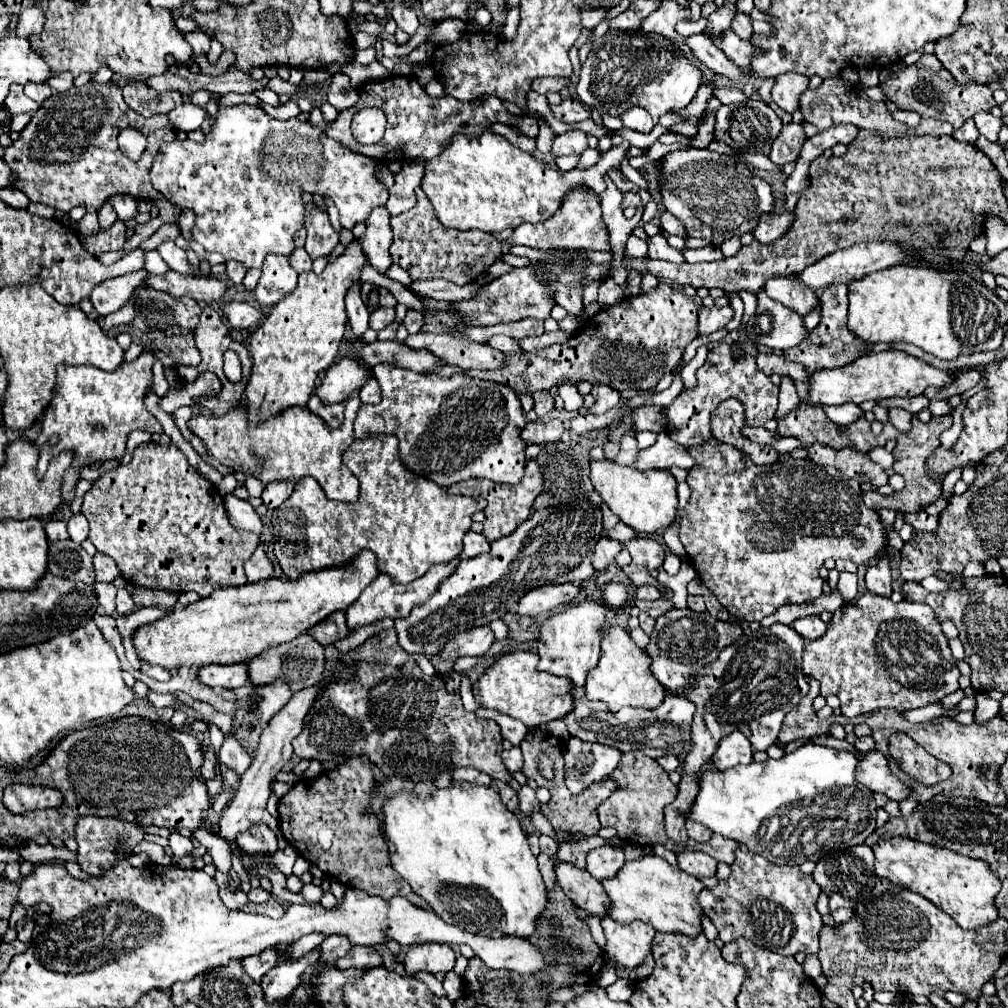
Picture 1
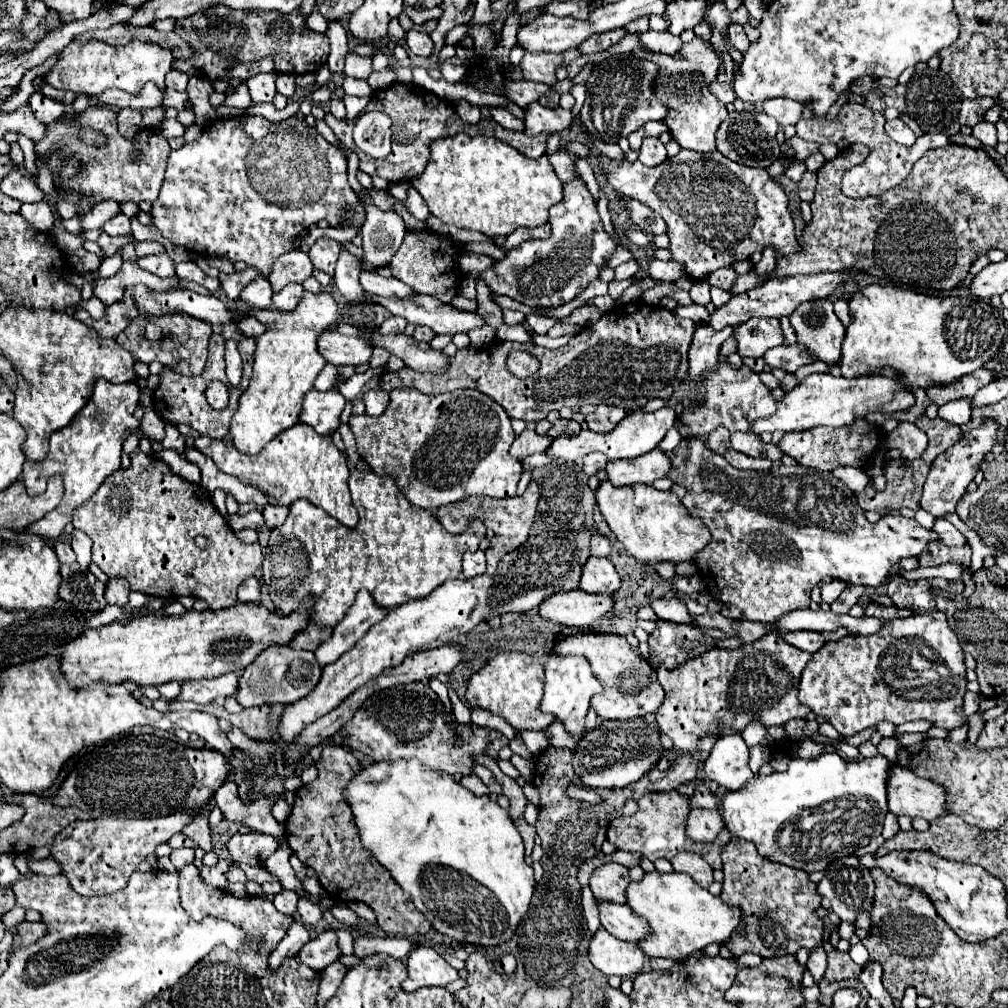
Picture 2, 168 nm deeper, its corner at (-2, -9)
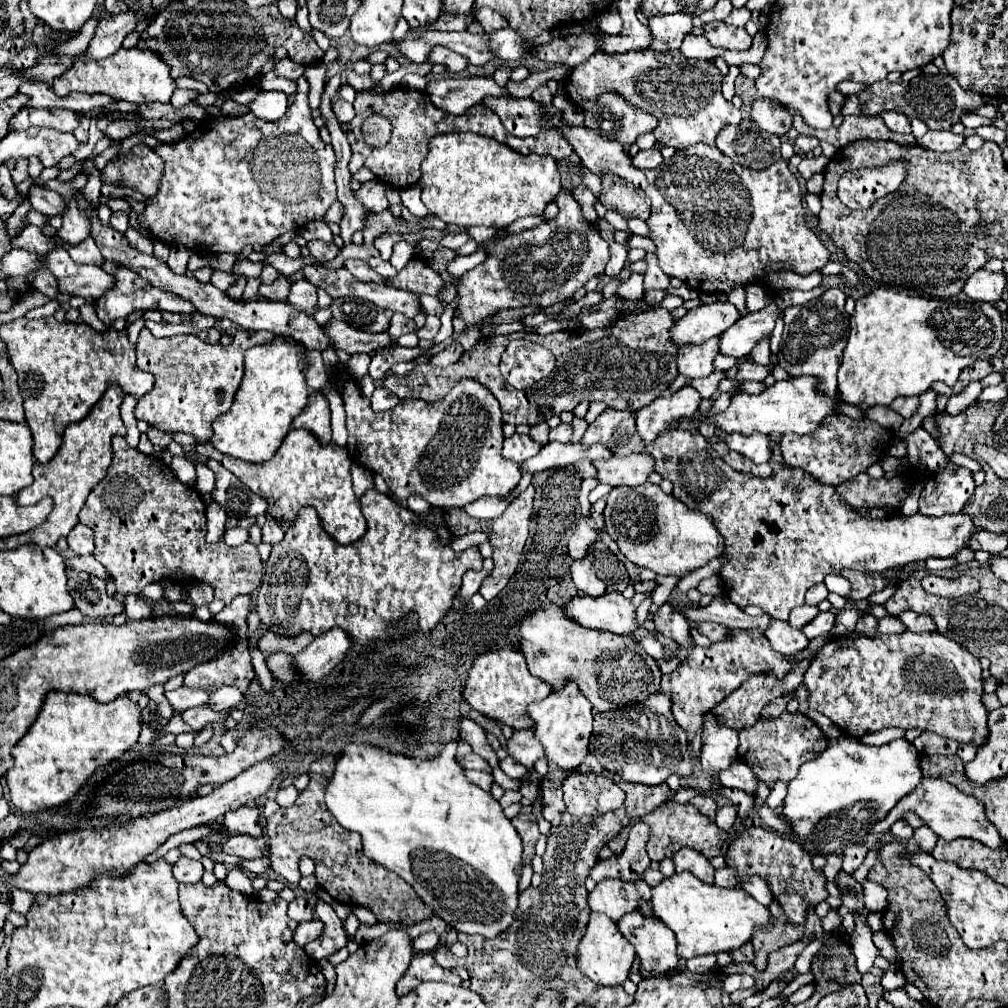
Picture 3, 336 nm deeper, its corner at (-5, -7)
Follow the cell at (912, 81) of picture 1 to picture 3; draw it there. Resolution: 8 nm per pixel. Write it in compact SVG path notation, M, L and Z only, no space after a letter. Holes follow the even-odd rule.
M925 74L925 76L915 76L911 82L897 80L897 82L877 82L873 86L867 86L863 92L847 96L843 114L855 114L855 116L869 116L869 114L881 114L887 110L901 112L909 118L919 118L923 120L929 130L951 130L953 124L961 122L967 110L981 108L985 106L985 100L977 92L963 90L957 80L951 78L951 74ZM881 94L881 98L879 98Z

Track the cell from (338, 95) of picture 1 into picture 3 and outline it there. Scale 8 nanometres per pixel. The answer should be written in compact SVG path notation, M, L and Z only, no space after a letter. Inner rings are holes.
M337 98L337 100L333 102L333 112L335 112L337 120L343 122L343 124L345 124L345 122L351 122L353 116L355 116L355 108L353 108L353 104L345 102L343 98Z

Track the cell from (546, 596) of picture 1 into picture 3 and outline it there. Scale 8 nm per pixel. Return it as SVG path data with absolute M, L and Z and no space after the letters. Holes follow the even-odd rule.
M607 592L597 598L575 596L565 604L565 614L585 628L613 634L629 634L637 628L635 608L621 592Z

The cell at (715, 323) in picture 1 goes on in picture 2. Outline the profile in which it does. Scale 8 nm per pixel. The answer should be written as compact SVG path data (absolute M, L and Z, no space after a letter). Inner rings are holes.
M700 324L694 332L690 350L688 350L688 374L692 378L698 378L702 374L708 374L718 364L718 350L724 344L724 340L732 334L732 328L724 328L720 332L714 332L706 328L706 324Z

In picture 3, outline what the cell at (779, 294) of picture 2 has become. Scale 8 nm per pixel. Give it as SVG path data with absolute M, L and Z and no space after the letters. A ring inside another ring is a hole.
M729 302L703 304L695 310L689 310L687 316L679 318L671 328L671 338L677 346L689 342L705 342L713 336L721 336L729 326L741 318L741 312Z

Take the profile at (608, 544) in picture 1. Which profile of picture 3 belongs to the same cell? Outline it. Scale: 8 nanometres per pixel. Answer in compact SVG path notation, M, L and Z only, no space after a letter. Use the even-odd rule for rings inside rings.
M611 552L601 554L601 558L595 558L593 554L589 554L581 560L575 560L571 564L571 578L575 586L587 596L601 596L613 590L621 592L629 584L625 566L617 562Z

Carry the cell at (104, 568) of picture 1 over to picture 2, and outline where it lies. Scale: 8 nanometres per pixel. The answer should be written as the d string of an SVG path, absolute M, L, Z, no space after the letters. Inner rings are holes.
M110 580L110 584L106 586L106 602L108 604L126 606L128 594L130 594L130 588L128 588L126 580Z

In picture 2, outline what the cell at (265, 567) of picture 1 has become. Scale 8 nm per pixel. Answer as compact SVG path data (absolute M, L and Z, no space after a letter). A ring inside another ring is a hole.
M254 576L238 588L238 604L260 604L260 582Z

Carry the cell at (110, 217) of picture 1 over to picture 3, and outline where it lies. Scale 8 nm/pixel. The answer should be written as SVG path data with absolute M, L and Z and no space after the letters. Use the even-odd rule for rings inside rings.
M113 212L111 216L111 226L117 230L117 232L125 232L129 228L129 216L125 212Z

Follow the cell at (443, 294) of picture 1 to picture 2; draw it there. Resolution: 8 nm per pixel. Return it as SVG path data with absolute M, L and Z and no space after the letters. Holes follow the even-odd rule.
M368 270L360 272L360 284L366 292L376 296L410 296L410 292L414 292L412 288L406 288L406 284L402 284L396 278L384 278Z

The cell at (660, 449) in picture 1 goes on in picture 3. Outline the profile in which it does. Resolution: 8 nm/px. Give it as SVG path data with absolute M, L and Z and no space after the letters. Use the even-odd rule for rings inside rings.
M629 454L611 456L609 460L595 460L597 480L609 486L639 486L645 484L649 474L655 470L655 460L651 454Z

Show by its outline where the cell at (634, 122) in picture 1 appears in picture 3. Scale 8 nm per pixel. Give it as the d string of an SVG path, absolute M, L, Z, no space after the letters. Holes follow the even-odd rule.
M649 148L649 150L639 150L637 156L633 156L633 166L643 168L643 170L651 170L657 168L663 162L663 156L657 148Z

